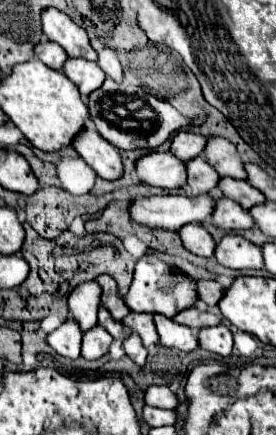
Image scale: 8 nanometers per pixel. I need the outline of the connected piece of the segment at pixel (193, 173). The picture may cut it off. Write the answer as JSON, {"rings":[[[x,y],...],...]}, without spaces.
{"rings":[[[197,156],[191,162],[187,162],[187,172],[189,172],[187,184],[193,192],[193,196],[211,192],[213,188],[217,188],[219,180],[221,180],[221,176],[215,172],[215,168],[211,164],[207,164],[205,156]]]}

